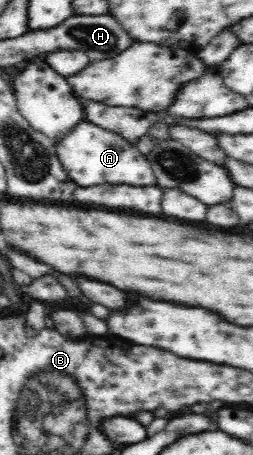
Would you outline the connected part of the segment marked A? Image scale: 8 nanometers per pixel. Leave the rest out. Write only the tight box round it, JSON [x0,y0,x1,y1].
[57,123,155,187]

